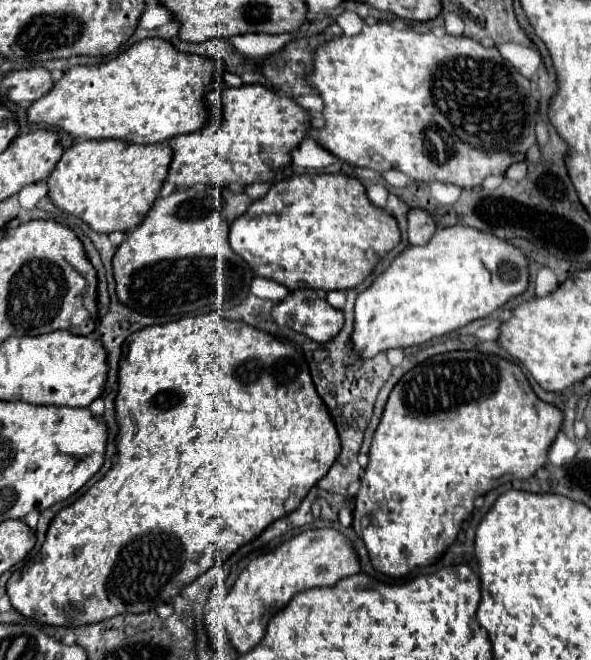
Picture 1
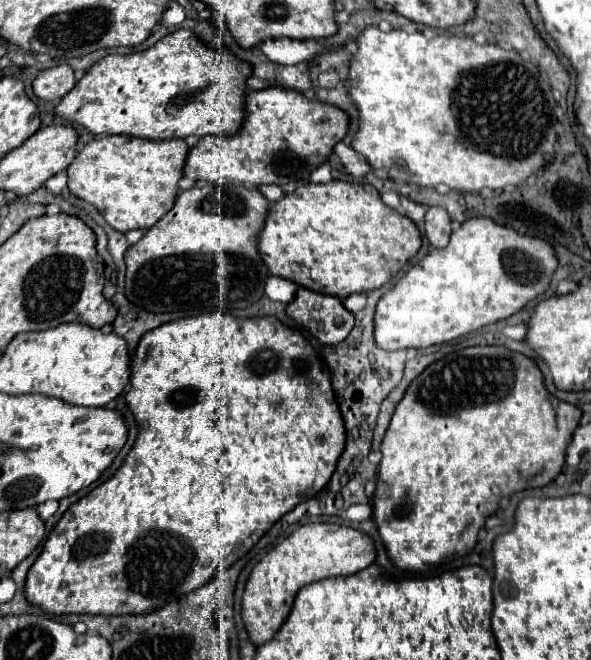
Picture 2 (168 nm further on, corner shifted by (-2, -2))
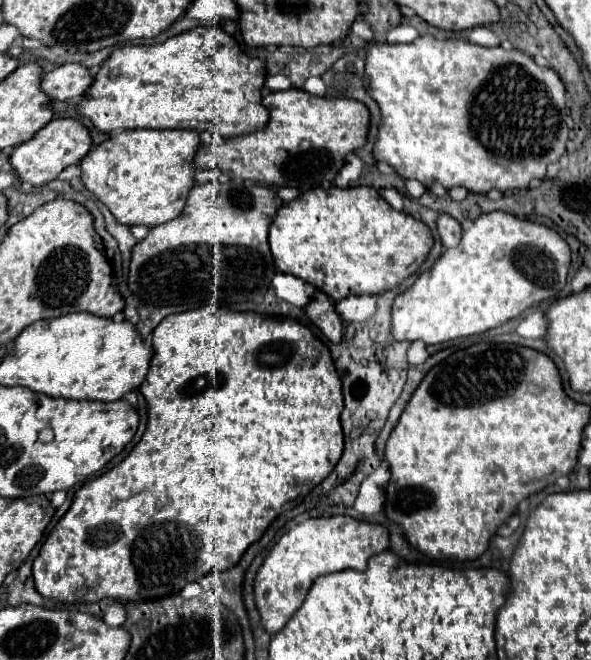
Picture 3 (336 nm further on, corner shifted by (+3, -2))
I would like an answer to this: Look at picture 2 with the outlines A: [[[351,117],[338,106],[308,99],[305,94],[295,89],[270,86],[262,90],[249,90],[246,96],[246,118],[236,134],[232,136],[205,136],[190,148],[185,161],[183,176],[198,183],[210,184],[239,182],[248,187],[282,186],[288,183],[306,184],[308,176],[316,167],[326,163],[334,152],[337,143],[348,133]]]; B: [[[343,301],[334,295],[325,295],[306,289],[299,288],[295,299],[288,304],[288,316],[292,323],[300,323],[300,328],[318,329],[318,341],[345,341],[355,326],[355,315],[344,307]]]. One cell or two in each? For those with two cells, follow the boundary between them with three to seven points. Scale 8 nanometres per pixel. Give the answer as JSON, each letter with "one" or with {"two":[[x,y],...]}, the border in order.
{"A":"one","B":"one"}

